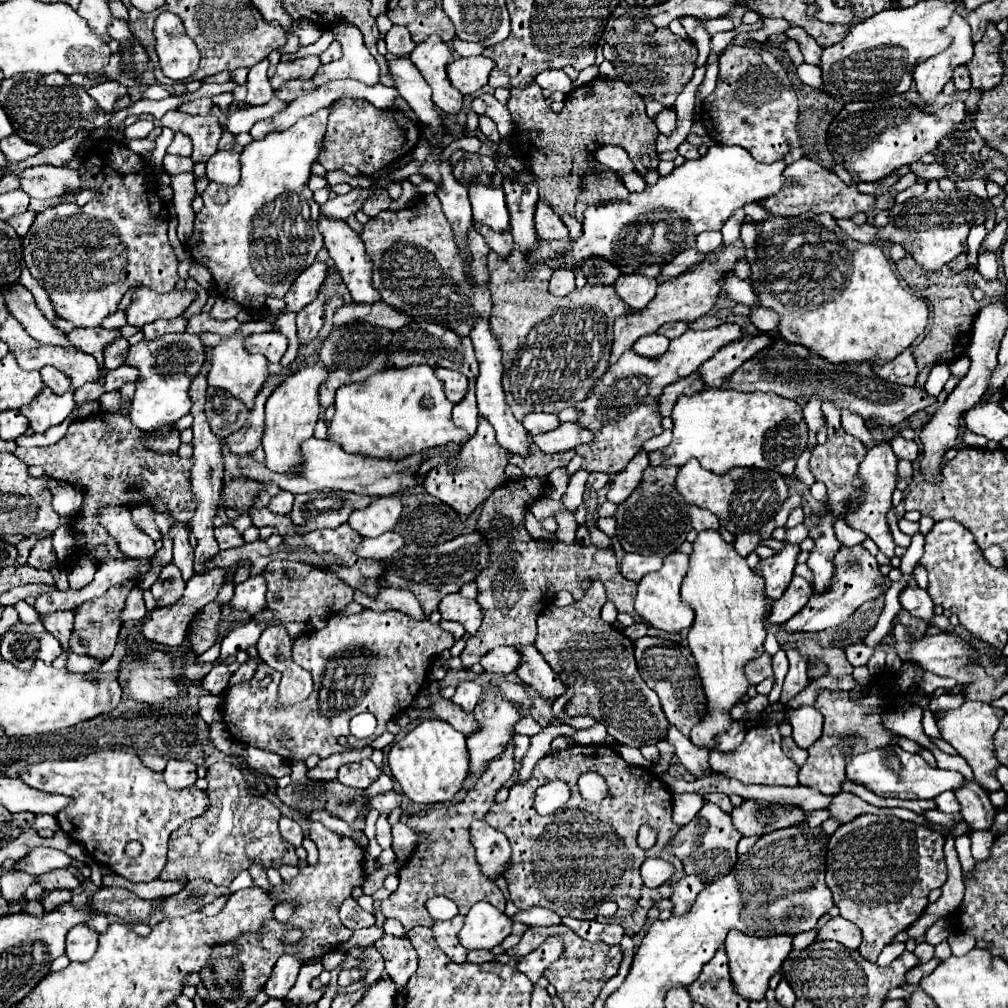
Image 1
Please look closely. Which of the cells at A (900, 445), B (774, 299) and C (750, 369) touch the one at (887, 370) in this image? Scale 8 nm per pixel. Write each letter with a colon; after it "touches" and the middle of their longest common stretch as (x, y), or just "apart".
A: apart
B: touches (892, 358)
C: touches (887, 379)

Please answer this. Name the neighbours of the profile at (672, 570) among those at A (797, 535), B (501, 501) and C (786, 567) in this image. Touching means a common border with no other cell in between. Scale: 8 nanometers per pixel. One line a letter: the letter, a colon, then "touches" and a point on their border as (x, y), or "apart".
A: apart
B: touches (634, 602)
C: apart

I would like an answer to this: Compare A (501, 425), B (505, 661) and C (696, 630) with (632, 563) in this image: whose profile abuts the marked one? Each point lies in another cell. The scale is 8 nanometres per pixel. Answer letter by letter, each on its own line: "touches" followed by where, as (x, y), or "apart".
A: apart
B: apart
C: apart

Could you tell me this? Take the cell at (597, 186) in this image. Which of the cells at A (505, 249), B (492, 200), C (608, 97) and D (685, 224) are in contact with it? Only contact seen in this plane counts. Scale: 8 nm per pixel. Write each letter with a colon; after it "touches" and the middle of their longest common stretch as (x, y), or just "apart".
A: apart
B: apart
C: touches (579, 192)
D: touches (602, 204)

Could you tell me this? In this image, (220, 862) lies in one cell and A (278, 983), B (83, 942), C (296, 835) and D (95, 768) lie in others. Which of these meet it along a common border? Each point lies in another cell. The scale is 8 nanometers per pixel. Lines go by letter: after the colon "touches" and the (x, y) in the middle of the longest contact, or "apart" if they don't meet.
A: apart
B: apart
C: touches (282, 835)
D: touches (177, 827)

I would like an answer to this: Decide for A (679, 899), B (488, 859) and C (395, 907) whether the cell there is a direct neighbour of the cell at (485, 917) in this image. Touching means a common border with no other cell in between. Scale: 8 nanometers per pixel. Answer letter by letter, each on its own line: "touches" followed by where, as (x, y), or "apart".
A: apart
B: apart
C: touches (484, 901)

